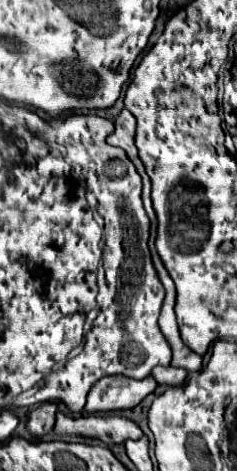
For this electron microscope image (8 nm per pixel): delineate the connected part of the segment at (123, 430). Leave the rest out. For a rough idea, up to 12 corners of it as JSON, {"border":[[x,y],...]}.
{"border":[[56,414],[56,434],[82,434],[104,444],[142,438],[124,416]]}

